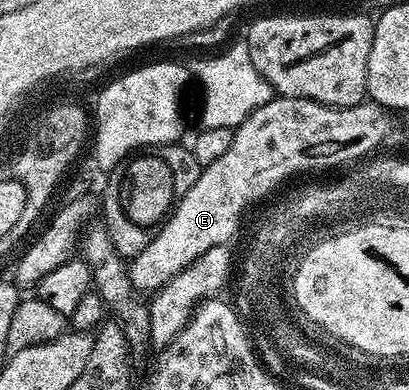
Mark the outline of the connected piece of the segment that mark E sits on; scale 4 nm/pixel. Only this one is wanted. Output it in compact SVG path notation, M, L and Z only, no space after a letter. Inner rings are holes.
M275 95L234 129L232 146L216 162L199 171L196 186L175 203L152 242L132 257L128 264L132 284L138 290L162 288L196 258L237 237L240 210L265 201L281 180L313 168L334 168L372 151L389 134L390 116L381 104L373 102L333 108L308 98Z

